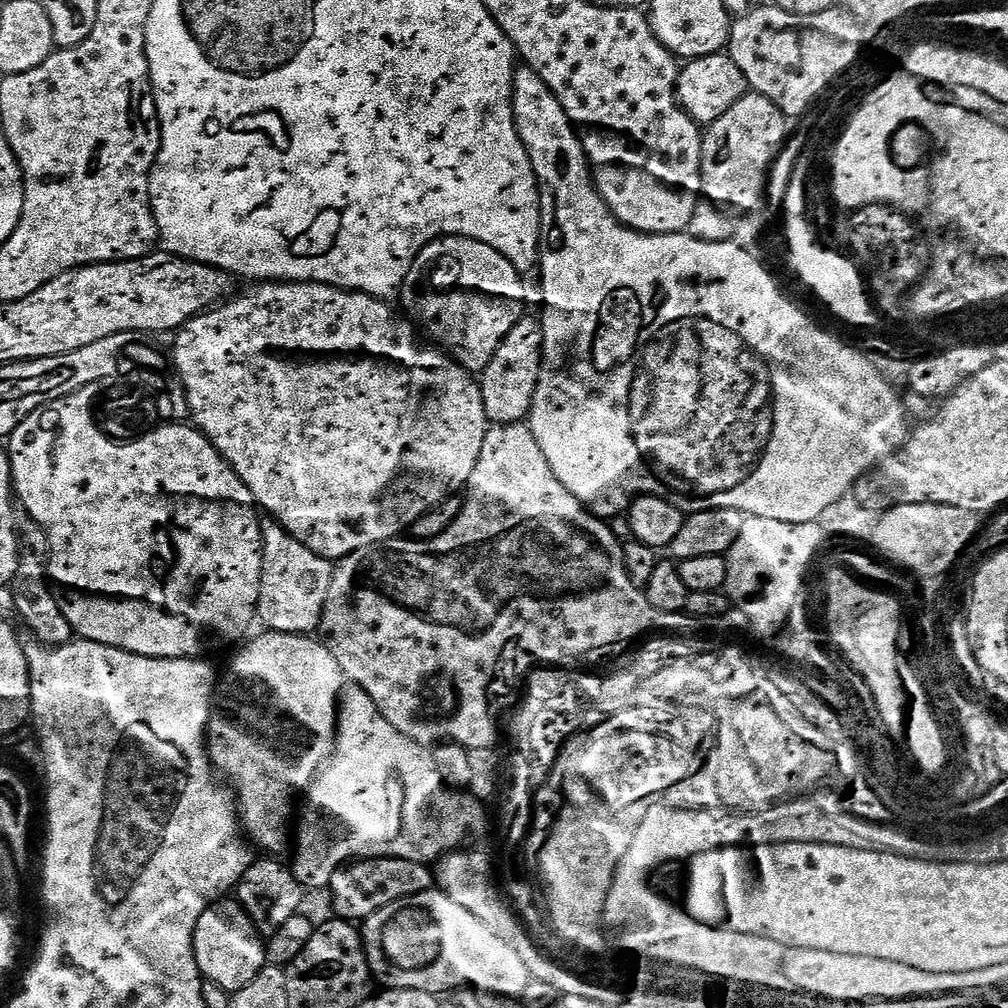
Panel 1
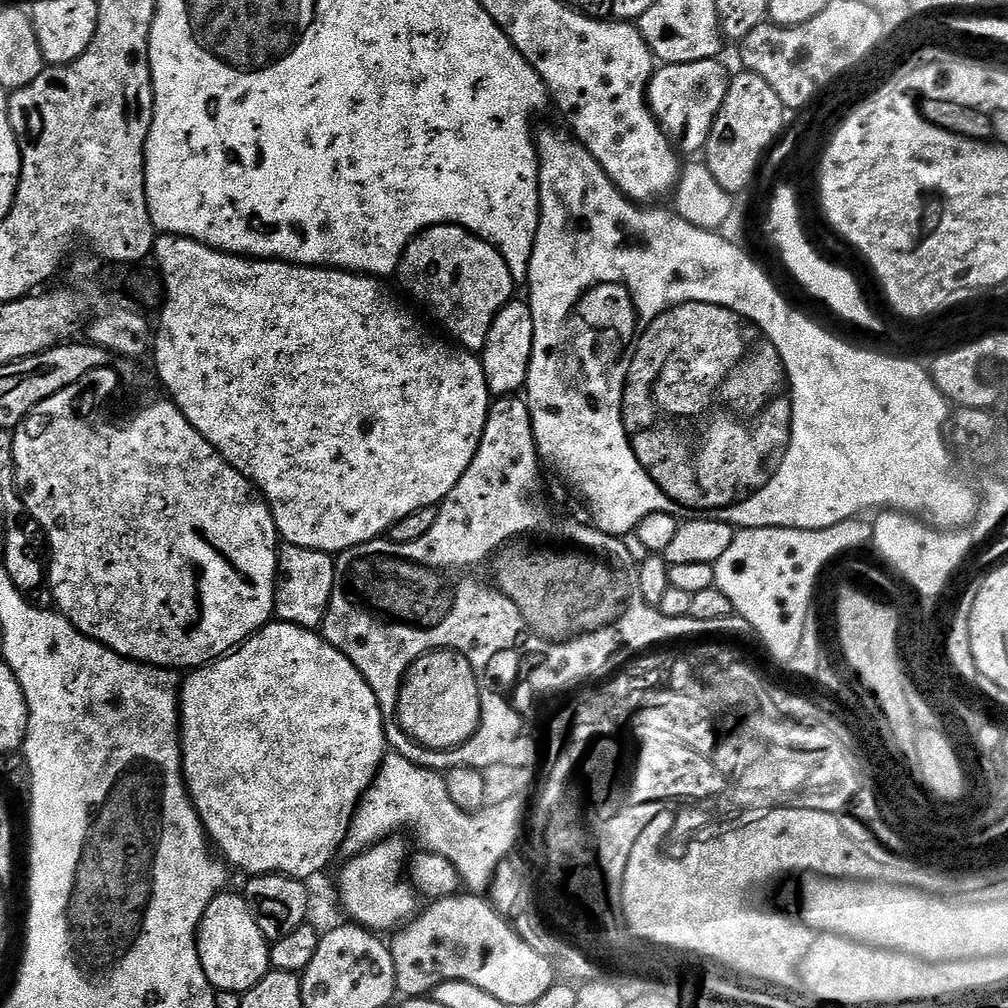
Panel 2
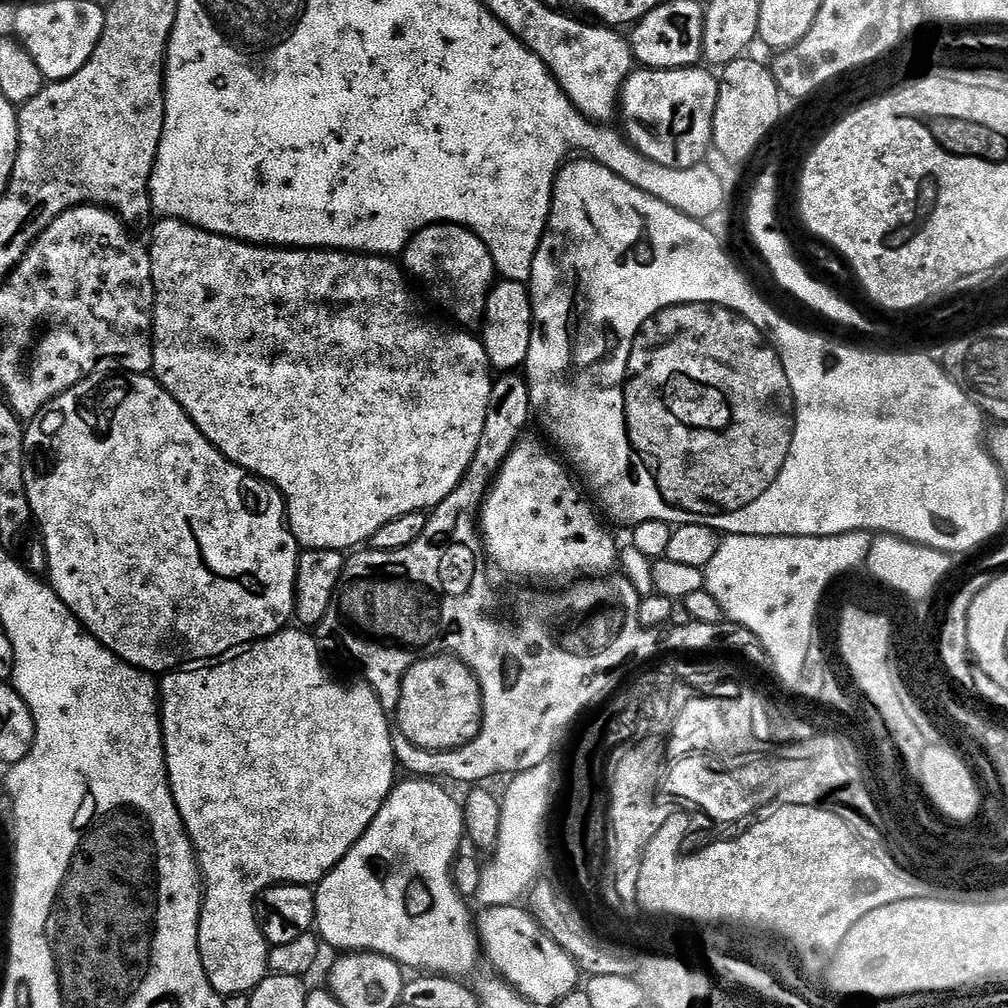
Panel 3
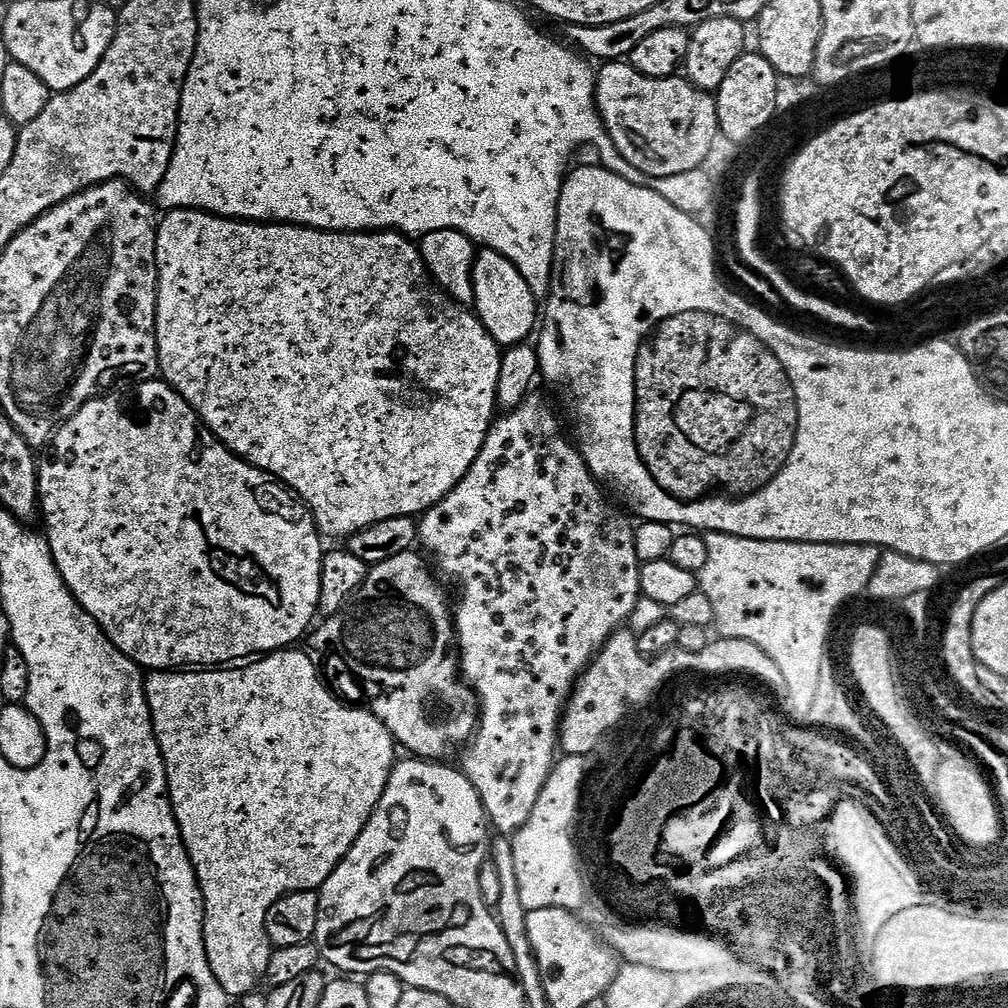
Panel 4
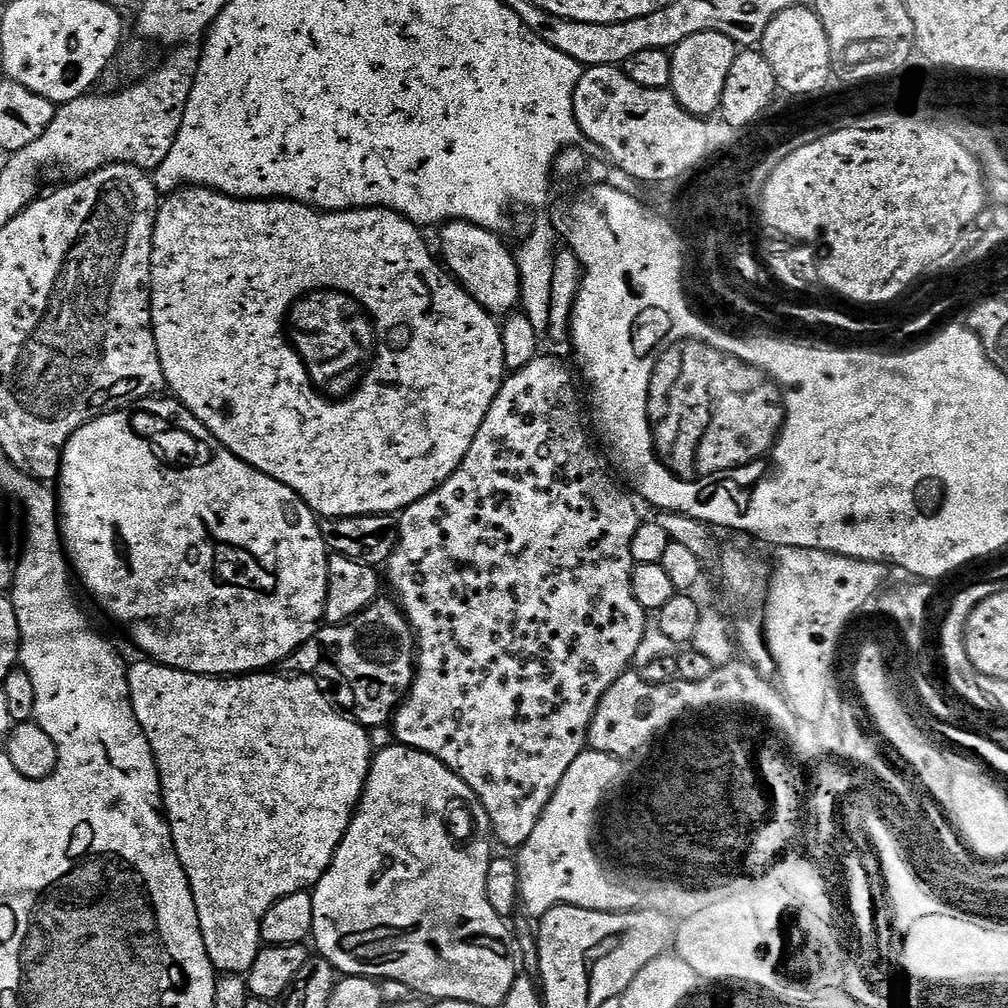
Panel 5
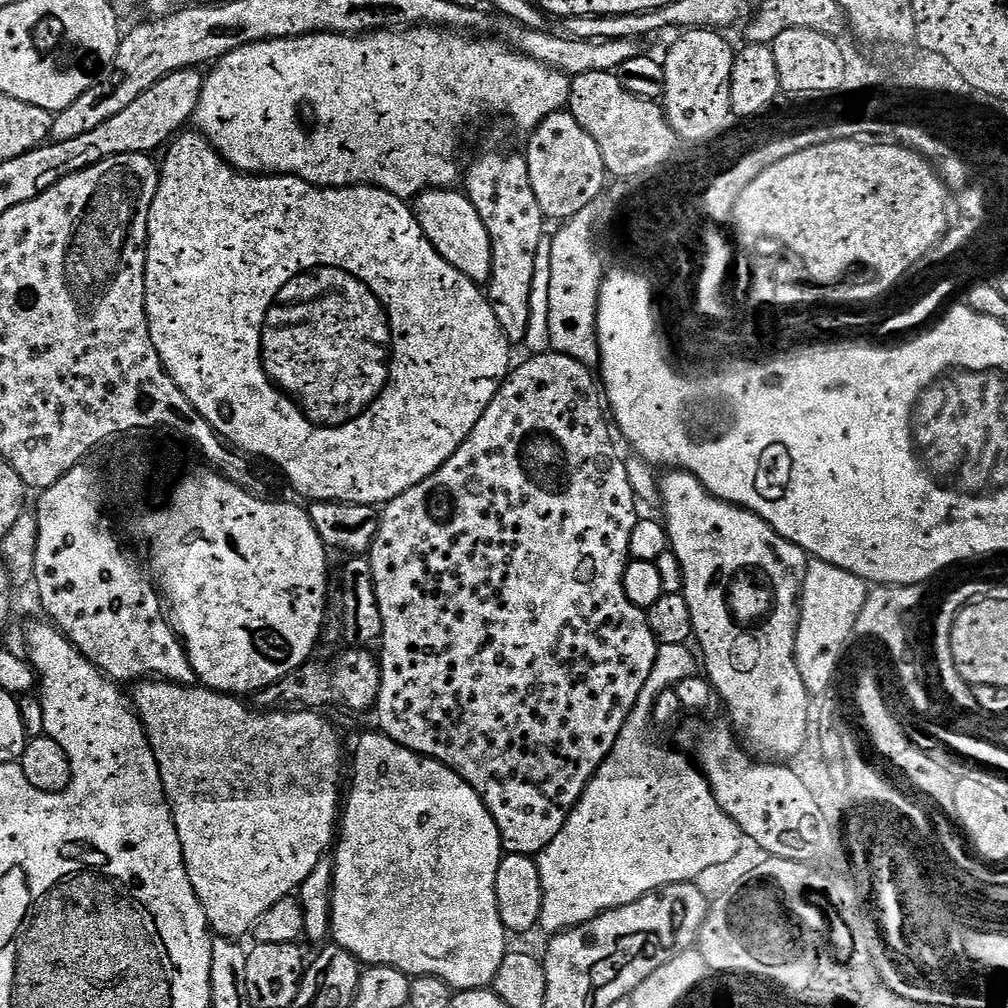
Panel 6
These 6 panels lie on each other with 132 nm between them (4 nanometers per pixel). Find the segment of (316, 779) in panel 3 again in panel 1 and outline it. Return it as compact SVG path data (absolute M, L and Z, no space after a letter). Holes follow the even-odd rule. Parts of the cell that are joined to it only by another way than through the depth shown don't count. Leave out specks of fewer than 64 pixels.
M271 630L261 633L243 645L245 648L229 662L228 673L223 673L219 681L218 707L208 722L206 747L213 765L233 780L241 823L249 839L270 851L267 853L278 854L288 842L296 796L311 787L336 752L338 709L346 683L340 669L341 657L323 639ZM217 902L208 908L202 914L202 918L198 918L198 926L194 930L194 954L196 961L200 967L200 974L204 977L209 985L217 984L225 994L231 994L242 990L242 986L246 986L250 982L254 982L254 978L266 966L266 940L263 935L257 934L256 925L251 922L243 922L240 924L240 916L242 920L242 909L239 903Z

